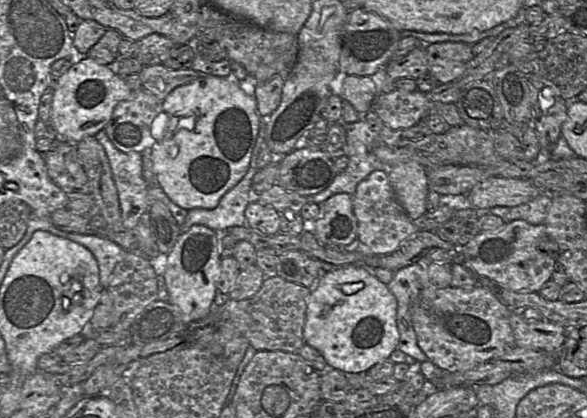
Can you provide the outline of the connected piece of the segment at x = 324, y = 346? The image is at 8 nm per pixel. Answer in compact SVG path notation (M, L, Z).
M347 265L322 273L307 299L304 342L315 348L328 368L345 373L366 373L379 362L387 360L399 343L396 322L397 301L387 285L366 271L363 266Z

